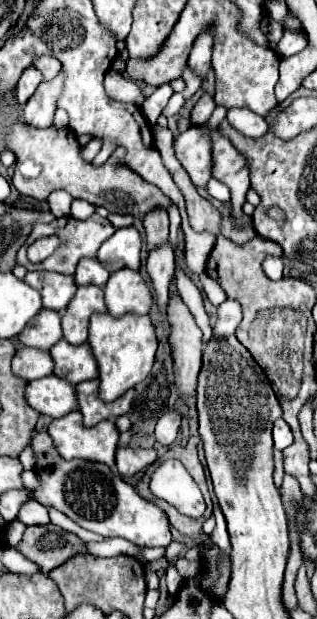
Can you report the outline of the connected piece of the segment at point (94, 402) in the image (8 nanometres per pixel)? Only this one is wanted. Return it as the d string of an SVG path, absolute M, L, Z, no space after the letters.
M99 379L79 383L77 393L79 393L79 411L83 413L85 427L93 427L103 419L115 419L119 415L125 415L131 409L135 397L135 389L129 389L123 397L111 403L103 403L103 399L99 397Z

